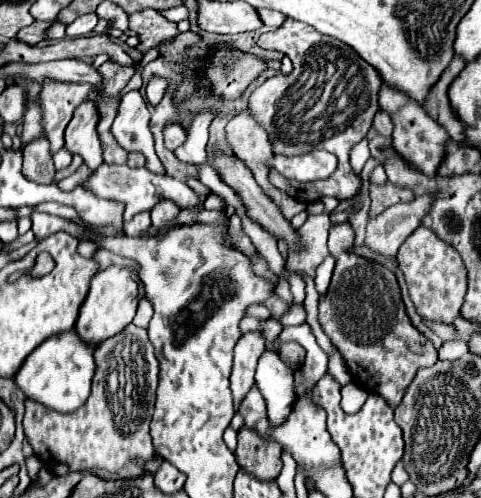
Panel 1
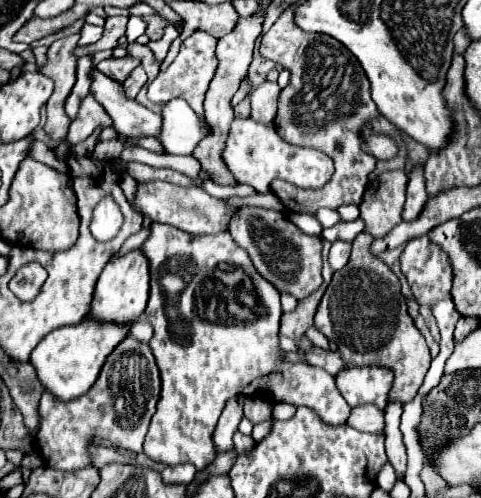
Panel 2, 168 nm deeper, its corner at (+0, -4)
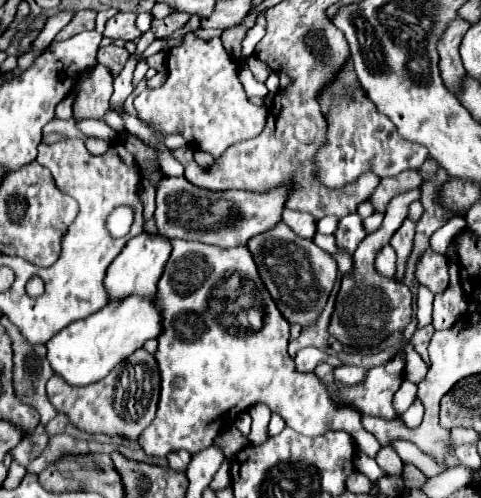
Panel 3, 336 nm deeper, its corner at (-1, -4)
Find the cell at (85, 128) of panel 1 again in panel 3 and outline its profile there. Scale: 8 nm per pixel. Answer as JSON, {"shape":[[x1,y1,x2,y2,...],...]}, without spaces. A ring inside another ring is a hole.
{"shape":[[96,66,94,72,80,84,78,98,74,102,74,118,94,118,102,120,110,112,112,96,112,76,104,66]]}

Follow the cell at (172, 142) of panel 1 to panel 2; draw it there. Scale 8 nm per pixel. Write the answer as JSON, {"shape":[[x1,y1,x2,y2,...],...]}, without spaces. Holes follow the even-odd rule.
{"shape":[[93,70,91,90,97,102,113,118,113,124,119,130,119,134,123,134,125,138,129,136,143,138,143,136,159,134,161,116,147,110,137,100,127,98,119,82,113,82,111,78,105,78,105,74,99,74,97,70]]}

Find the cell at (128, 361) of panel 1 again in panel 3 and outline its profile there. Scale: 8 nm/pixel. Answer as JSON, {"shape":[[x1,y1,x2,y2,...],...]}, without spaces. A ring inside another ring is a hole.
{"shape":[[138,348,96,384,90,384,86,388,66,386,62,378,54,374,46,384,46,392,52,406,60,414,66,414,78,430,84,430,88,434,108,434,122,436,126,440,138,440,156,416,160,396,160,372,156,366,156,358,144,348]]}

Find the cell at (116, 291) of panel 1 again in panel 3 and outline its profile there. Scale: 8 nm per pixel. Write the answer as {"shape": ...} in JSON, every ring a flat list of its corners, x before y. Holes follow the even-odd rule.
{"shape":[[146,232,134,236,132,240,128,240,128,244,124,246,124,250,114,258,114,262,110,264,106,278,104,278,104,288,108,292,110,300,124,300,128,296,142,296,142,298,152,298,156,294,156,284,160,280,160,274,164,270,166,258,170,256,170,242,168,238,158,236,150,236]]}

